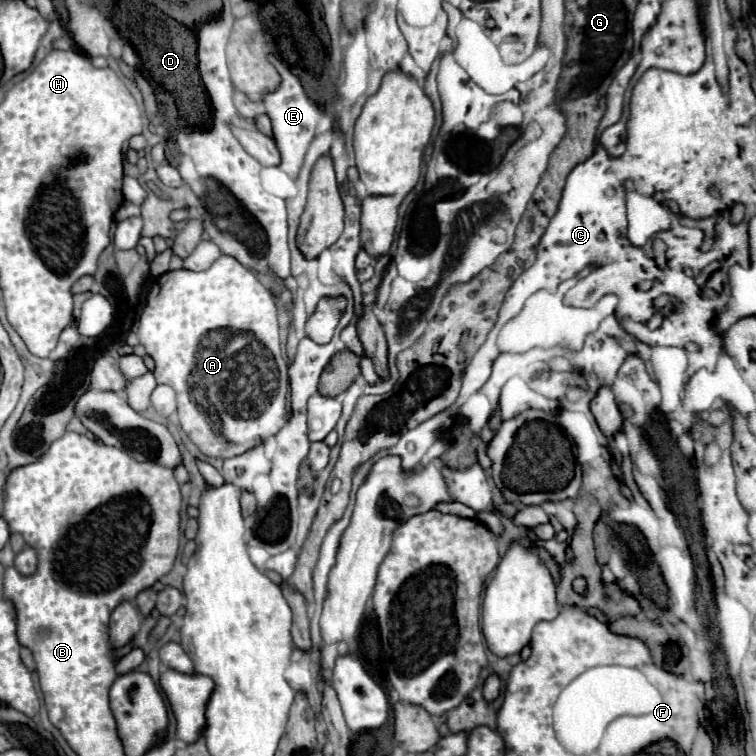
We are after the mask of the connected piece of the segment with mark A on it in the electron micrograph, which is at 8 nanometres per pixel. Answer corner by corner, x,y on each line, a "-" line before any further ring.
220,255
212,267
208,267
206,271
190,271
190,269
176,269
176,271
166,271
162,273
154,285
148,291
148,301
146,307
140,315
138,321
138,341
140,345
144,345
146,353
154,359
156,369
156,381
170,385
176,395
178,395
178,419
180,419
180,427
184,429
184,433
190,437
190,441
206,455
206,457
236,457
242,455
254,447
258,447
260,443
264,443
266,439
270,439
272,435
276,435
284,423
286,423
286,393
288,393
288,363
282,351
282,343
280,343
280,335
278,335
278,319
276,319
278,311
276,311
276,303
272,293
256,279
256,275
246,269
240,261
236,261
230,255

